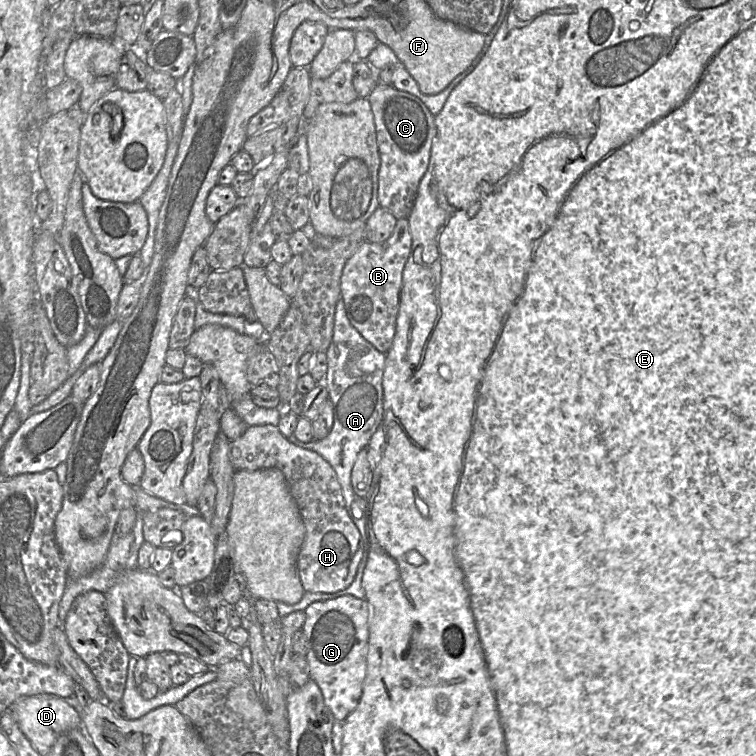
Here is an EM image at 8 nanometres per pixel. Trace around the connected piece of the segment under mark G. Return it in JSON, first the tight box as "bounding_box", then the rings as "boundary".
{"bounding_box":[302,595,369,723],"boundary":[[[343,595],[313,602],[305,609],[302,630],[306,636],[309,676],[319,687],[335,721],[343,723],[361,698],[367,672],[368,626],[369,606],[365,598]]]}

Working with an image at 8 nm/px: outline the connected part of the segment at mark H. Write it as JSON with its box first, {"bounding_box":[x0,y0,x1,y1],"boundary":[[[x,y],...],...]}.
{"bounding_box":[230,424,362,593],"boundary":[[[271,424],[249,426],[240,437],[231,441],[230,460],[236,470],[255,471],[263,468],[278,468],[285,475],[306,530],[297,557],[297,569],[304,590],[334,593],[349,587],[362,558],[362,538],[347,512],[342,488],[332,466],[318,453],[292,444],[277,426]]]}

